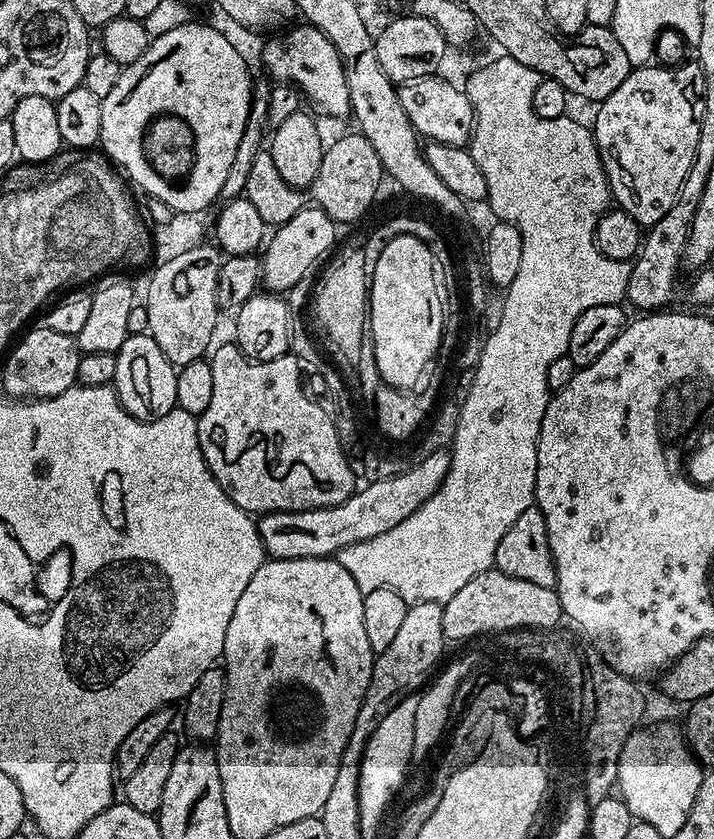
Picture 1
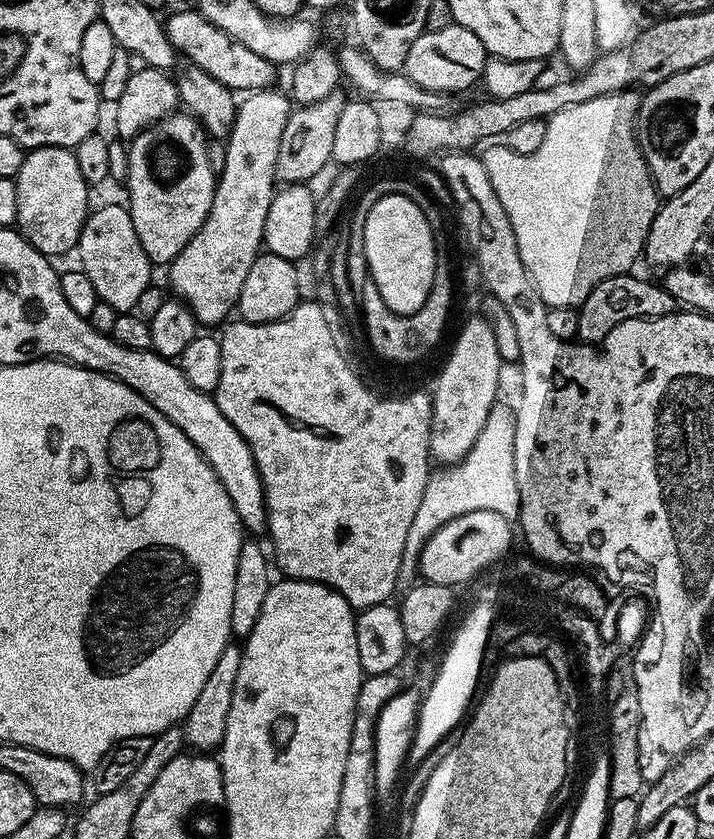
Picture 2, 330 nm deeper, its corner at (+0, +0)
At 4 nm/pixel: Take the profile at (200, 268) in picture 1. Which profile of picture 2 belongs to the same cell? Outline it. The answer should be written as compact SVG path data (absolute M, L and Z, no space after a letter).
M275 87L260 91L249 91L239 101L236 109L236 121L228 136L225 150L225 162L218 172L216 193L212 199L210 210L204 219L204 225L196 231L194 238L177 254L167 269L168 280L177 297L194 314L197 325L223 325L233 315L238 298L242 294L242 282L246 282L246 274L250 274L250 266L254 266L256 257L261 255L264 244L264 227L272 198L278 188L276 163L278 162L278 146L282 142L282 130L290 123L290 100L287 95L276 92Z

